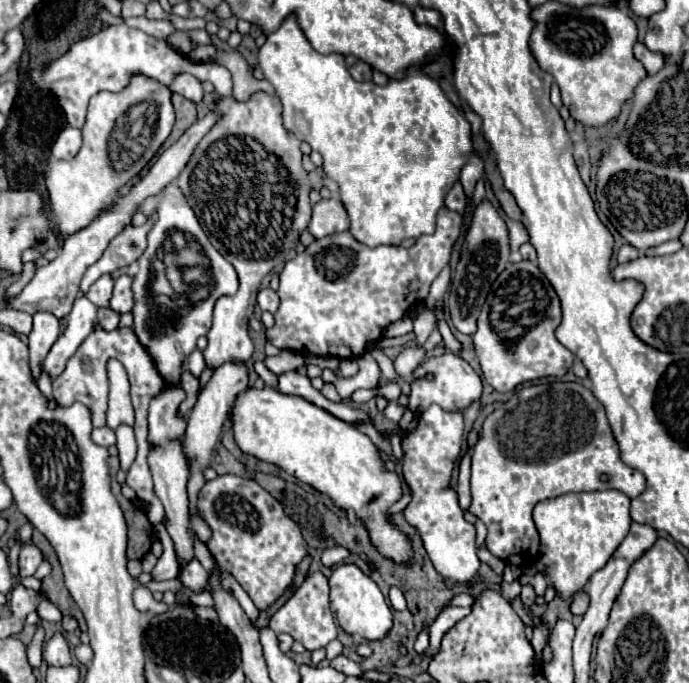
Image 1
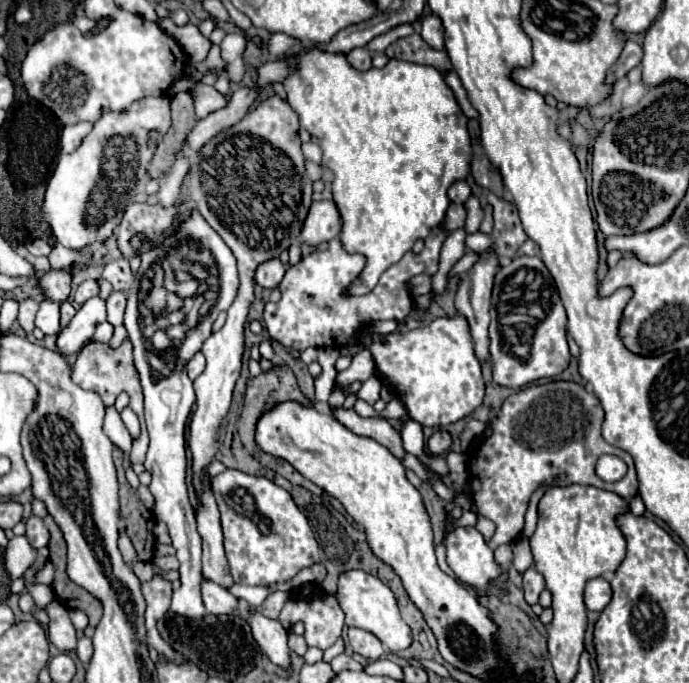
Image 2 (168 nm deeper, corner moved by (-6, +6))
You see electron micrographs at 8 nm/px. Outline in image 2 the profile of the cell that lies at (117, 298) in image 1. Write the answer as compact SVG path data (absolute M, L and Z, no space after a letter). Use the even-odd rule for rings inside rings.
M114 291L110 295L110 299L106 301L106 305L108 305L108 323L114 325L114 327L122 325L122 317L124 317L124 309L126 309L126 297L124 297L124 293Z

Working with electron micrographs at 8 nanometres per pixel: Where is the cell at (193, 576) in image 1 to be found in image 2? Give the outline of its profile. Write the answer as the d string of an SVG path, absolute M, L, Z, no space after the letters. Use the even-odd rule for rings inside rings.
M210 579L202 581L202 597L210 615L230 615L238 607L238 599Z

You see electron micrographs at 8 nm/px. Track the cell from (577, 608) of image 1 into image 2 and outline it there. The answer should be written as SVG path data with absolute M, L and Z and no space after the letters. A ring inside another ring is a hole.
M604 577L588 581L584 591L584 601L590 611L602 611L612 601L612 587Z

